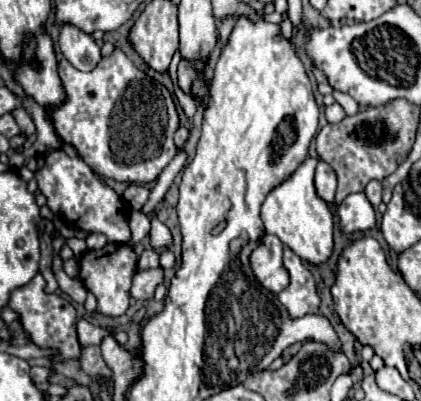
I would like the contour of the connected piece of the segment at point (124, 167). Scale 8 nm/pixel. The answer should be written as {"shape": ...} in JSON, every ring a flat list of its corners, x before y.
{"shape":[[118,48,102,58,92,72,80,72,66,60,66,64,58,64,58,76,66,100,46,110,58,138,74,146,78,156,100,178,130,184,156,180,178,152,172,142,178,128,178,114,170,92,140,72]]}

